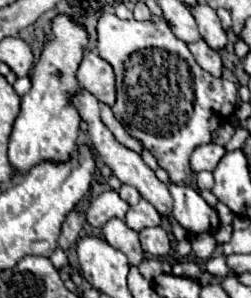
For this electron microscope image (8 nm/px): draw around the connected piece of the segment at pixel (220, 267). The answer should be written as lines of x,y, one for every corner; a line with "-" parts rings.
222,256
222,259
210,258
205,263
206,270
214,276
225,277
230,273
230,269
226,265
226,256

